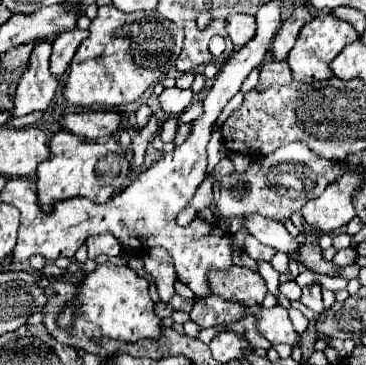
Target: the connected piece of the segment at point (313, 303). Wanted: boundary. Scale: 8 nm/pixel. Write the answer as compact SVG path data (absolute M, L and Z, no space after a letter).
M320 284L304 286L304 290L302 290L302 304L308 306L310 310L314 310L316 316L324 312L324 306L322 306L322 288L320 288Z

